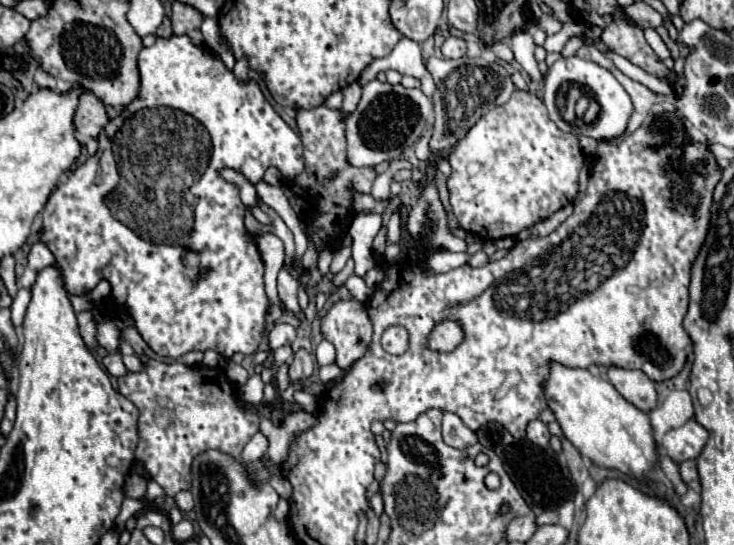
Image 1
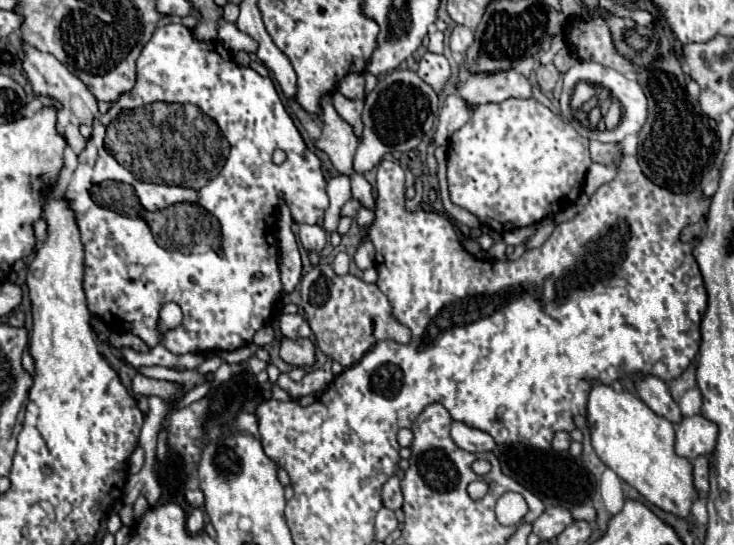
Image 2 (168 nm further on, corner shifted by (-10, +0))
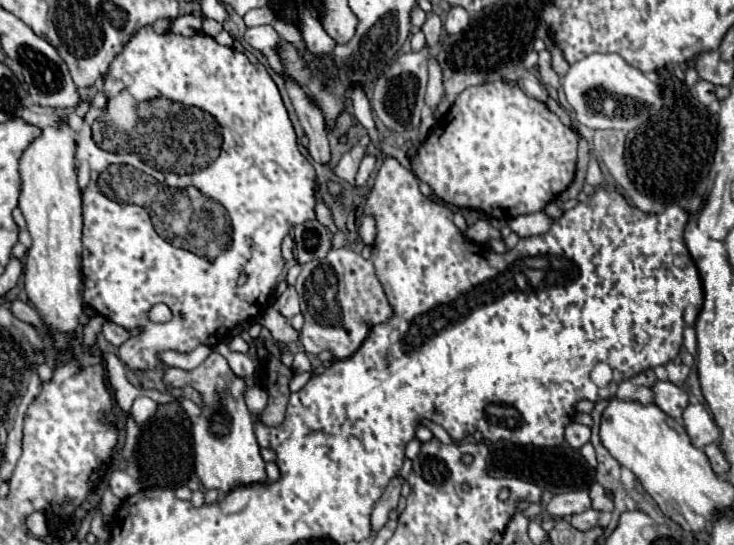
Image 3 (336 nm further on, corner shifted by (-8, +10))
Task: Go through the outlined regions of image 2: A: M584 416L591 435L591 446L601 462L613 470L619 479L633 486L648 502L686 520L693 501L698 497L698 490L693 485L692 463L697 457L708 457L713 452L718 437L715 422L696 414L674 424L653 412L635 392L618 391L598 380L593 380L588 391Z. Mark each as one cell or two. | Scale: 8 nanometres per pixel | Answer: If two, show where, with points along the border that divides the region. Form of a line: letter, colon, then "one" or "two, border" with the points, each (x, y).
A: two, border (675, 424), (673, 426), (673, 449), (678, 455), (681, 455), (691, 463)

